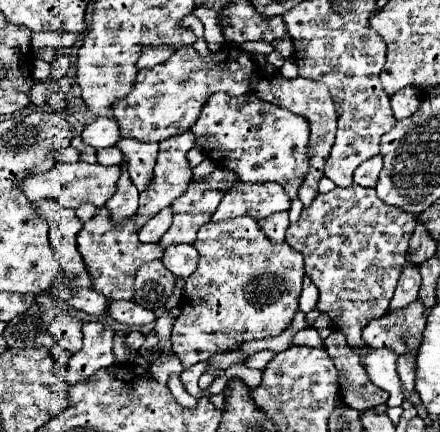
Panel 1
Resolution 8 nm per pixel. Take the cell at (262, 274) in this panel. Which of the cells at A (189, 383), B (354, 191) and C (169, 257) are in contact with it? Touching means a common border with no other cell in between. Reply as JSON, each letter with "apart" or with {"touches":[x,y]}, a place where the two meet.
{"A":{"touches":[195,363]},"B":{"touches":[297,251]},"C":{"touches":[198,261]}}

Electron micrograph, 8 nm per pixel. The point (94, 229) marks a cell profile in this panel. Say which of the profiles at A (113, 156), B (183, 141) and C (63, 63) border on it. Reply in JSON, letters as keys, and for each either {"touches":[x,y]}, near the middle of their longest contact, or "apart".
{"A":"apart","B":{"touches":[135,224]},"C":"apart"}

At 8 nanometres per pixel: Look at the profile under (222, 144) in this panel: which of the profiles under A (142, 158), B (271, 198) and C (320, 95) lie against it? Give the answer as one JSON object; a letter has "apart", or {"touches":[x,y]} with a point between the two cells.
{"A":"apart","B":{"touches":[269,181]},"C":{"touches":[309,132]}}

